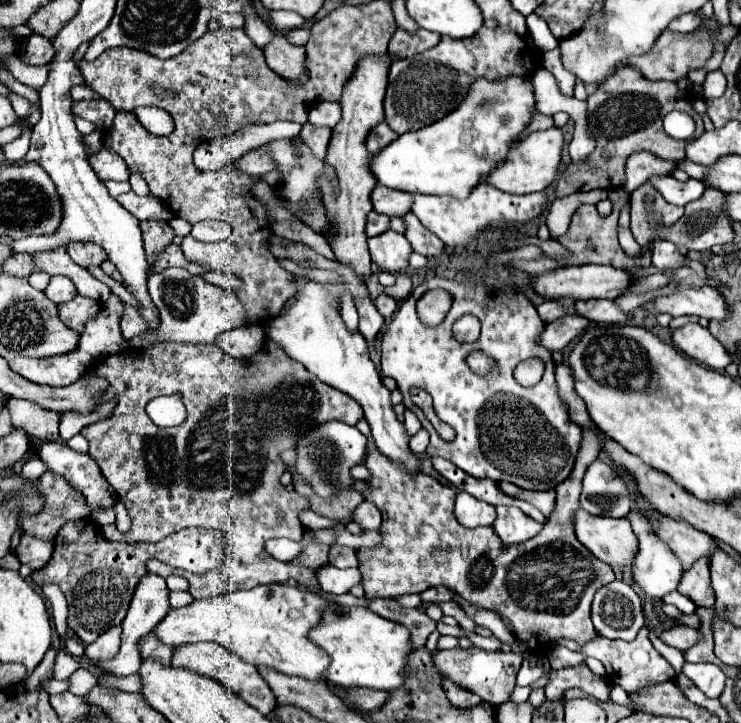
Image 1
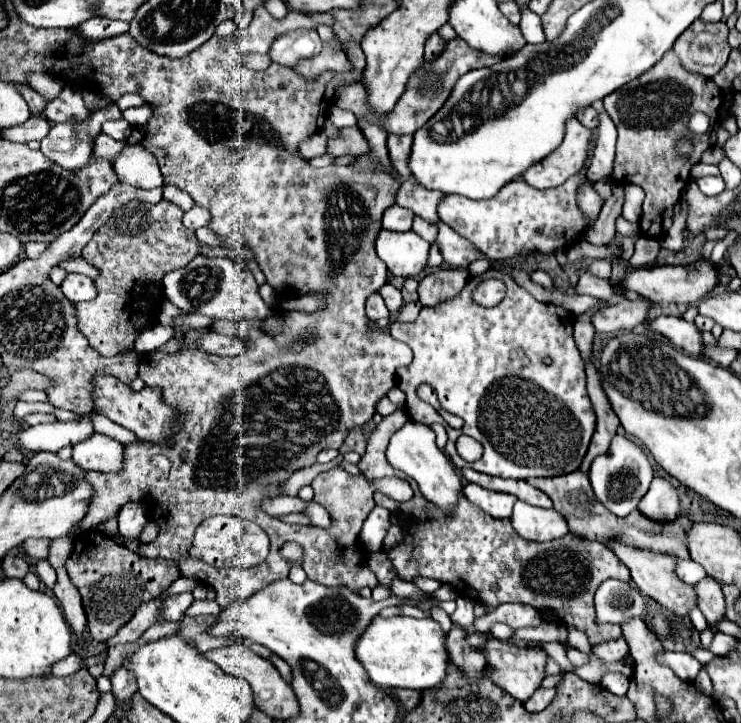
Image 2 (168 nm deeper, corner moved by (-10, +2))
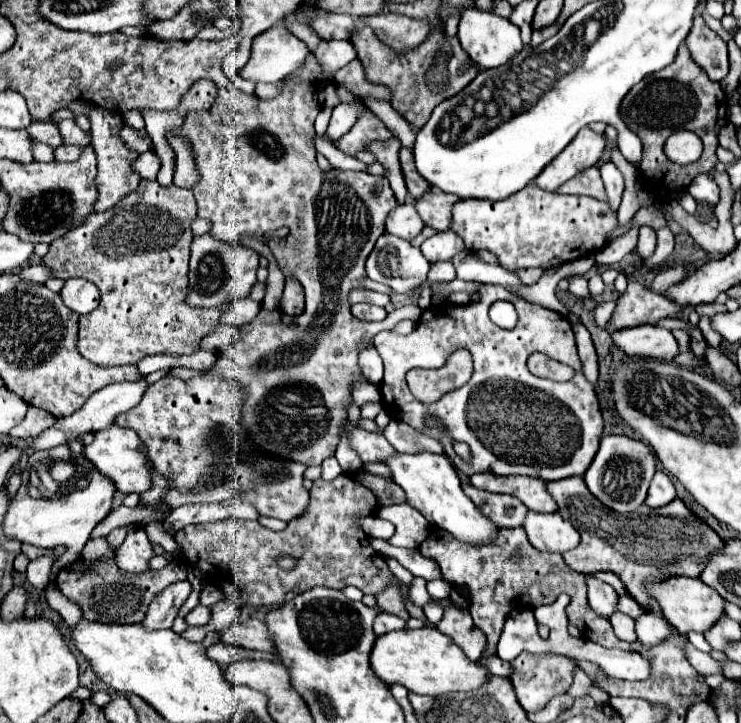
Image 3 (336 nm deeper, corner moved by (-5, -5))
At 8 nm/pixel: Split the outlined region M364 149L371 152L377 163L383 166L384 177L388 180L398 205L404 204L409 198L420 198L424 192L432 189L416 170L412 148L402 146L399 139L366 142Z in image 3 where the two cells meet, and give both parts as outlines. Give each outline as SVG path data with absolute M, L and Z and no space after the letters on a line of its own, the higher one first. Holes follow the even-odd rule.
M396 138L387 141L366 142L364 149L371 152L378 164L385 170L385 179L388 180L391 190L397 199L398 205L404 204L409 200L408 191L402 175L399 161L399 150L402 148L401 141Z
M402 146L399 150L399 161L409 198L420 198L424 192L432 189L432 186L416 170L412 148Z

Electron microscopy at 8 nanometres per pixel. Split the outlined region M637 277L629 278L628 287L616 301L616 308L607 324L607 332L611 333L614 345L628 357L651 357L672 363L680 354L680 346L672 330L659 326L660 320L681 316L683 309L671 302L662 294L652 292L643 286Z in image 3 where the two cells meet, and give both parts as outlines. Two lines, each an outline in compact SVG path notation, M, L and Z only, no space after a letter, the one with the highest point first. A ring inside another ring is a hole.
M637 277L629 278L628 287L616 301L616 308L607 324L607 332L613 333L635 326L658 325L660 320L681 316L683 309L662 294L643 286Z
M659 325L635 326L611 333L614 345L628 357L651 357L672 363L680 346L672 330Z

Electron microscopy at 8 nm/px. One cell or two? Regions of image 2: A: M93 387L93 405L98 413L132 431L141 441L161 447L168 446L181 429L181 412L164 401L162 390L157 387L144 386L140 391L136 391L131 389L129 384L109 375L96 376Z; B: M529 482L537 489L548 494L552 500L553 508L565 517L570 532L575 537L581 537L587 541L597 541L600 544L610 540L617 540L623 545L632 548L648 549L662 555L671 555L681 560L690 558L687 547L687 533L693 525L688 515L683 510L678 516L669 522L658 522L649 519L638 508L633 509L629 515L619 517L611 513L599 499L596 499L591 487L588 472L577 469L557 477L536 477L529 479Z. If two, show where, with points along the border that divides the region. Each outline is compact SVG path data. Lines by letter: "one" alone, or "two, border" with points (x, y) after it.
A: one
B: one

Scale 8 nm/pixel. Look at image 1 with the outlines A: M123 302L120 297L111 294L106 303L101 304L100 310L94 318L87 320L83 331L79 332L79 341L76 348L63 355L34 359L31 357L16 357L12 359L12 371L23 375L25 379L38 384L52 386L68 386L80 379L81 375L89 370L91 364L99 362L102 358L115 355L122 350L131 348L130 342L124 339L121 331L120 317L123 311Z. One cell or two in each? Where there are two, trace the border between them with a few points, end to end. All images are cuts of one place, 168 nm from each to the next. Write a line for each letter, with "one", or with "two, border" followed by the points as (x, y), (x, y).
A: one

